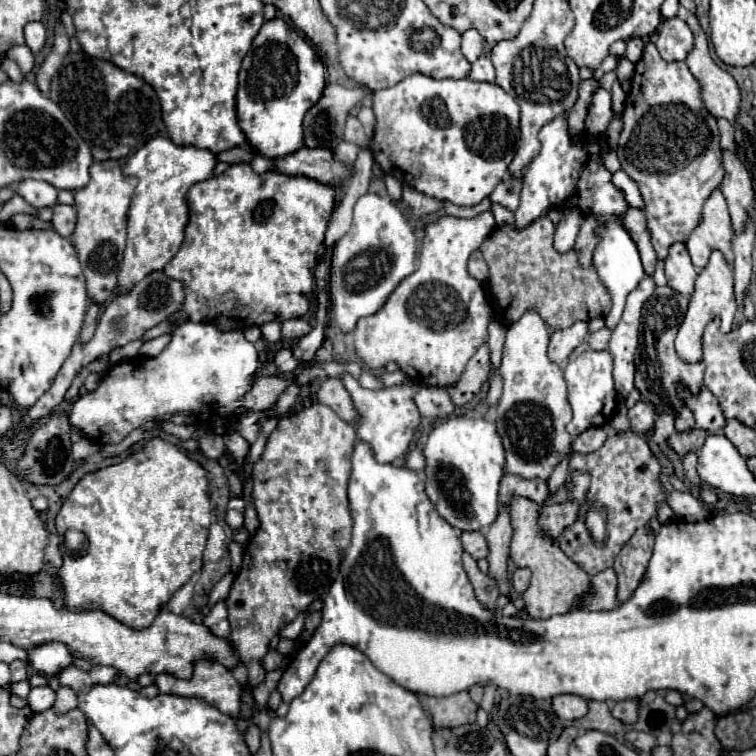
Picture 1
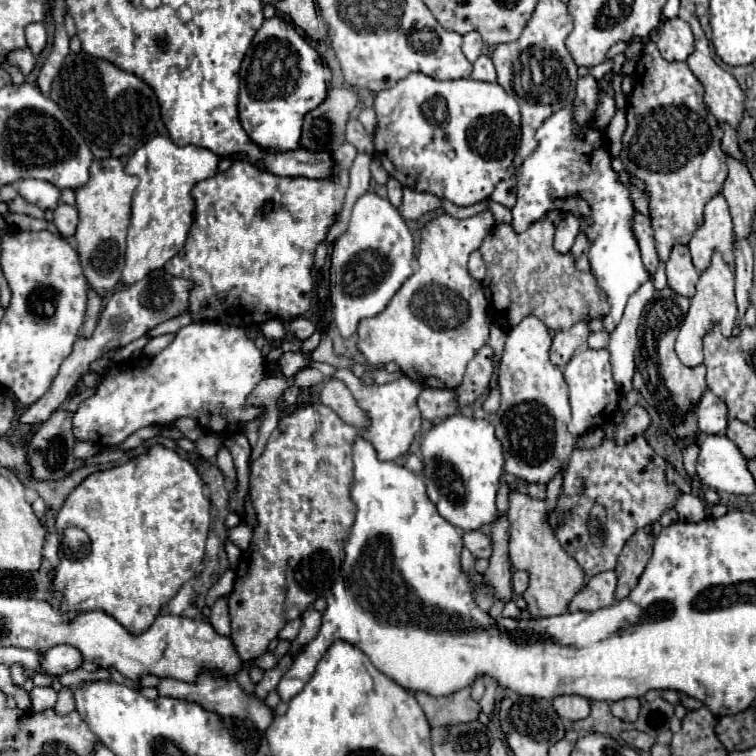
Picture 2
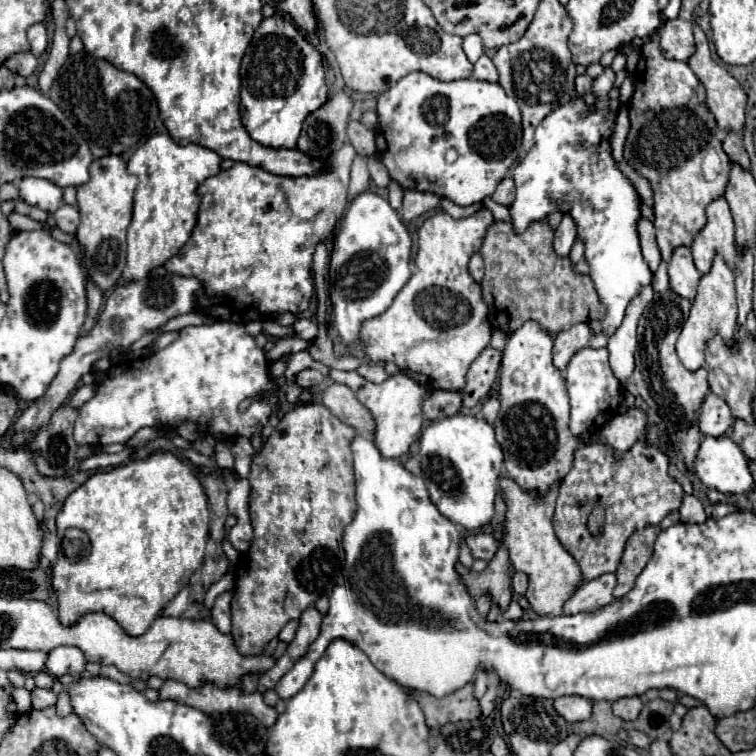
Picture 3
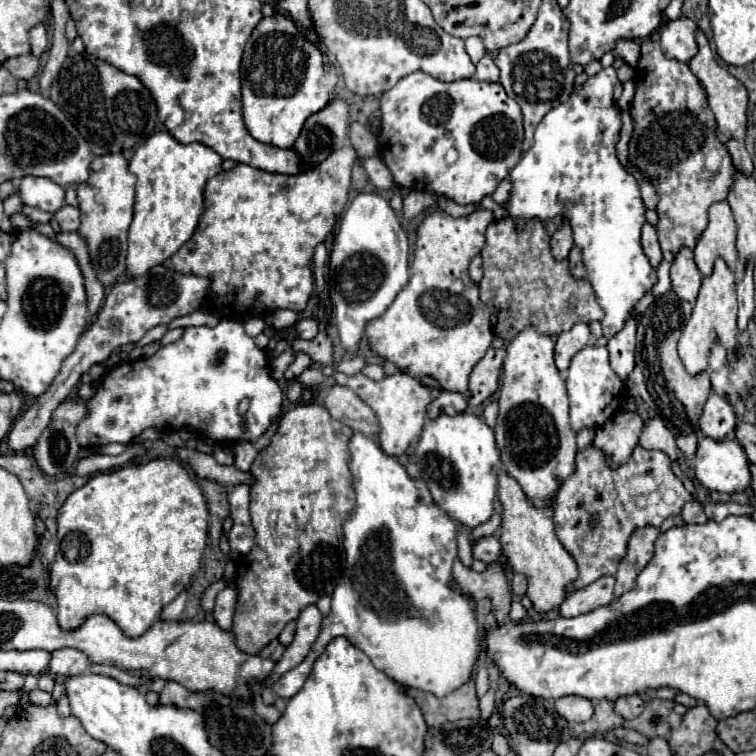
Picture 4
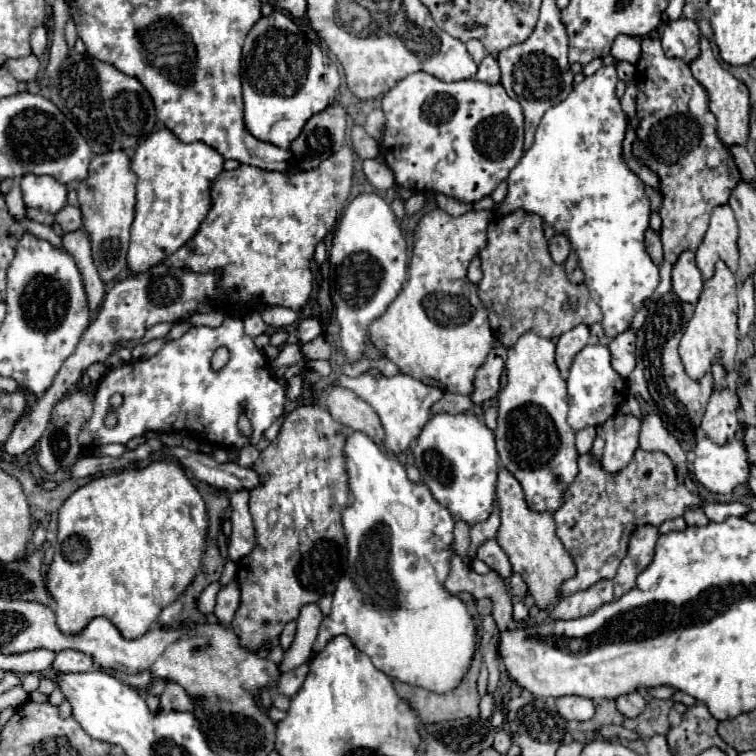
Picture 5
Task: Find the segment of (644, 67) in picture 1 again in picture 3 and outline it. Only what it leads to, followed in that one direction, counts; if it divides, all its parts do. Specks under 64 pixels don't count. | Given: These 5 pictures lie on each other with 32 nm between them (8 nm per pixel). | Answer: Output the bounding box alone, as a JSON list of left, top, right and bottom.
[624,40,730,262]

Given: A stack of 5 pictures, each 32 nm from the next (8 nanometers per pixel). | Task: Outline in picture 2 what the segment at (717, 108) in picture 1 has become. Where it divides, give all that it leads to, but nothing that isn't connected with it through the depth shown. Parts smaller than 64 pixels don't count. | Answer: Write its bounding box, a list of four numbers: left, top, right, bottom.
[686,16,744,128]

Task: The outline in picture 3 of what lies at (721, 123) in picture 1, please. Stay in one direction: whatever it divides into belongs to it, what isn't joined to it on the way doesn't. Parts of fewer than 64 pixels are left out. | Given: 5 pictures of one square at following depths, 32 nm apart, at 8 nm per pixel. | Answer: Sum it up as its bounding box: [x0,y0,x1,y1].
[722,132,750,170]

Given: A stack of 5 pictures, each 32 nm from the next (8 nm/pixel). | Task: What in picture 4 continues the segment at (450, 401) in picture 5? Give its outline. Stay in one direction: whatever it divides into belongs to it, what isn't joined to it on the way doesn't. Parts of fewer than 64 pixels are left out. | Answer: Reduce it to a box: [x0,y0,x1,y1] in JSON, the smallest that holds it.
[428,390,466,418]

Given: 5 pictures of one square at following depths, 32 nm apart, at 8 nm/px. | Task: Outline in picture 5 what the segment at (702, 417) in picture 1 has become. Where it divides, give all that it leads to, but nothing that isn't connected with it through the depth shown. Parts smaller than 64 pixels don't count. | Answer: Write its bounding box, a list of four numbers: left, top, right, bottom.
[700,390,740,444]

